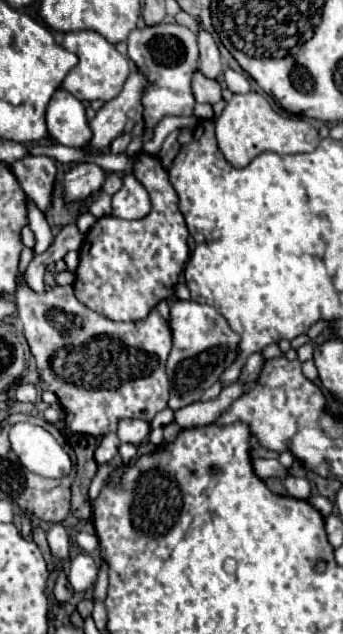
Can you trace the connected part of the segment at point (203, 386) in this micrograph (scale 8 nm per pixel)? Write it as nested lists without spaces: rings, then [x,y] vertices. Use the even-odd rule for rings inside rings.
[[[174,301],[170,305],[170,329],[172,329],[172,351],[168,357],[166,373],[170,379],[170,401],[168,407],[178,411],[194,401],[212,387],[220,375],[236,361],[240,335],[234,333],[226,319],[210,305],[194,301]]]

